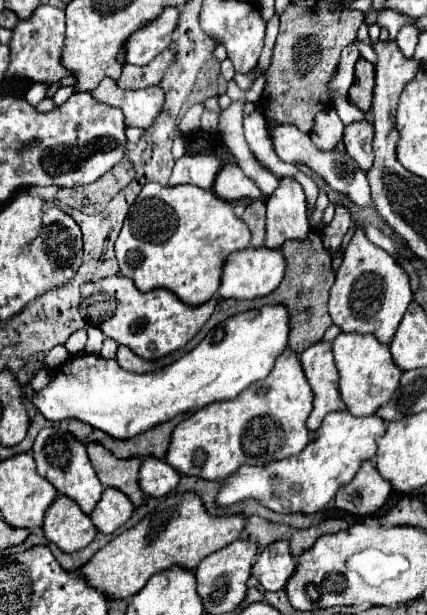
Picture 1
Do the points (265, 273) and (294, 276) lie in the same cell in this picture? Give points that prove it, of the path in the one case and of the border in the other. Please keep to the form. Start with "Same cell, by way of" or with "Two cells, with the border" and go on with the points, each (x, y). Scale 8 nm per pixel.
Two cells, with the border (219, 298), (251, 300), (267, 296), (269, 293), (274, 292), (275, 289), (278, 289), (287, 266), (287, 260), (281, 248)

